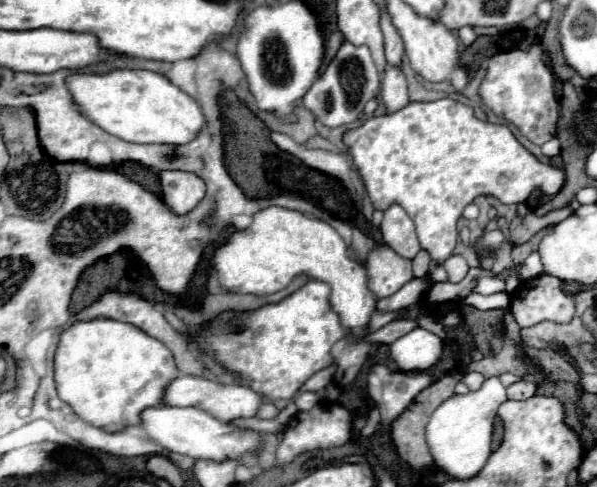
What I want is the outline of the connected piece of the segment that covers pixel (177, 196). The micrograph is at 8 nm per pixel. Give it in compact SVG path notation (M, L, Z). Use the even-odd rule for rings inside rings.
M163 171L161 187L165 205L177 215L189 213L205 197L203 179L187 171Z

